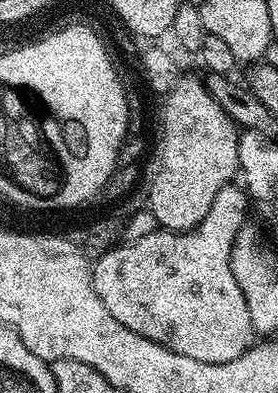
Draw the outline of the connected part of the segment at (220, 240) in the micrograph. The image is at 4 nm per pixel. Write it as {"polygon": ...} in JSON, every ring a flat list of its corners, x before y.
{"polygon":[[227,183,219,194,215,194,215,202,211,202,207,216,190,232,149,232,130,244,125,242,104,252,92,265,95,294,99,294,103,306,107,306,116,320,123,322,127,330,135,330,135,334,143,334,143,338,151,338,151,342,159,342,179,354,187,354,187,358,195,358,195,362,231,362,231,358,239,358,239,354,249,349,255,340,243,290,239,290,239,282,235,282,231,270,236,235,247,224,245,215,251,212,251,201,244,187,237,185,236,188,235,185]]}

